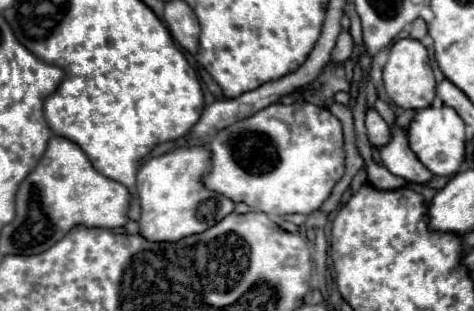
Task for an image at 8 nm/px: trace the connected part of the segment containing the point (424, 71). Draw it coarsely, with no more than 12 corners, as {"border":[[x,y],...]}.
{"border":[[397,39],[383,67],[389,99],[425,109],[435,99],[427,49]]}

